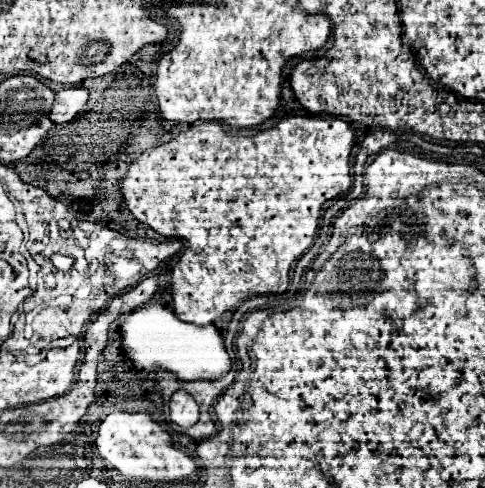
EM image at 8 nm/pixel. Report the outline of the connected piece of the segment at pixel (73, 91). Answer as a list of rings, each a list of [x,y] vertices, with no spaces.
[[[72,86],[72,88],[60,90],[56,94],[54,108],[50,112],[50,120],[56,124],[72,122],[80,114],[84,104],[88,102],[88,96],[90,96],[90,90],[82,88],[82,86]]]

